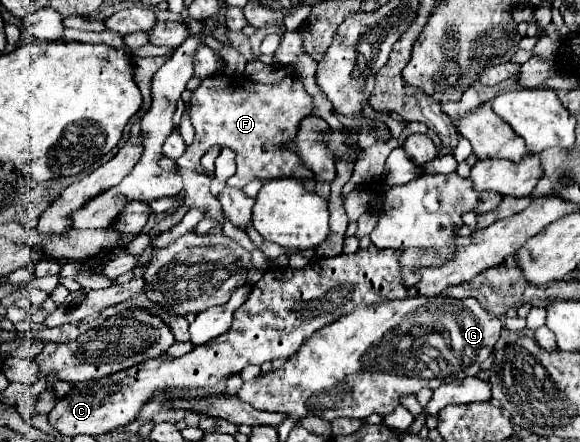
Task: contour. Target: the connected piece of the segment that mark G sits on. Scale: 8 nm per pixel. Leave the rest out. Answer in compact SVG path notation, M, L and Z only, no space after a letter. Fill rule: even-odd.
M432 295L432 297L406 297L406 299L394 299L394 301L388 301L388 303L374 303L374 305L366 305L366 307L356 307L350 315L346 315L346 319L338 319L338 323L330 323L322 327L322 331L316 331L310 339L306 339L306 343L302 343L302 347L292 355L292 359L288 359L282 367L278 369L272 369L270 373L266 375L258 375L252 383L246 381L238 391L236 391L236 397L240 397L242 401L250 403L254 409L260 409L260 411L280 411L280 413L286 413L293 418L300 417L322 417L322 419L336 419L336 417L354 417L354 419L366 419L368 415L372 413L378 413L378 415L388 415L392 413L398 405L400 405L400 397L402 395L410 395L410 393L418 393L420 389L424 387L430 387L430 389L436 389L444 383L452 383L452 381L462 381L464 377L476 377L480 371L482 371L482 363L492 355L492 349L494 349L494 343L498 341L500 337L500 329L502 329L502 323L496 315L490 315L486 309L482 309L482 305L474 299L474 297L468 297L468 299L454 299L454 297L448 297L448 295Z

